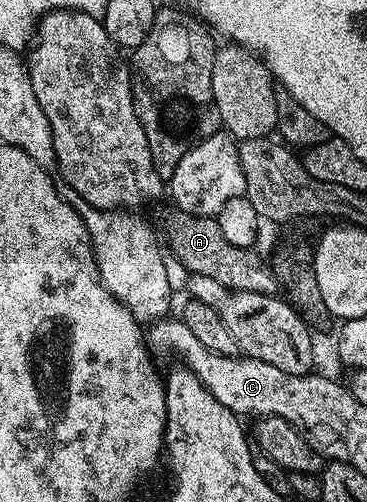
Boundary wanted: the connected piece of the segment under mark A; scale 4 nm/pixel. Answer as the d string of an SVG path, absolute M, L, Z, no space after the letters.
M177 212L176 217L168 221L168 245L172 253L188 268L189 274L197 273L214 279L218 287L225 285L228 291L250 291L251 293L277 292L276 276L272 274L272 266L255 253L255 248L235 246L224 235L215 216L192 217L190 214Z

